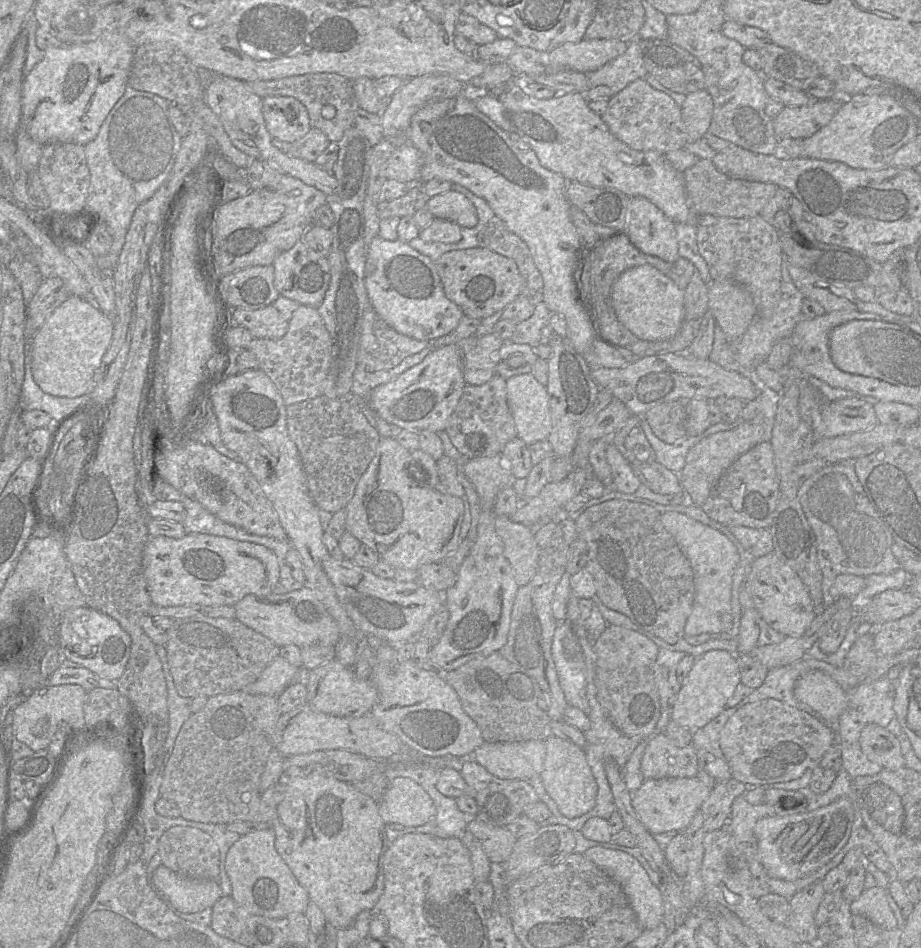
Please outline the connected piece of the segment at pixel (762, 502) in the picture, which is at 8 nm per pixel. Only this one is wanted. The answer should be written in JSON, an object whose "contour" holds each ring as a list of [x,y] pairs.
{"contour":[[[770,441],[761,442],[740,456],[721,476],[702,509],[707,516],[731,529],[734,526],[770,528],[779,498],[779,479]]]}

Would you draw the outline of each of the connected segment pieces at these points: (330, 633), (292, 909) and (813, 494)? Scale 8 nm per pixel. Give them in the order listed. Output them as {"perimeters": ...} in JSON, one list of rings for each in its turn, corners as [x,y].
{"perimeters":[[[[308,585],[286,594],[249,594],[233,607],[238,621],[269,638],[279,648],[289,644],[295,644],[300,648],[314,644],[336,645],[341,636],[338,624]]],[[[272,828],[240,836],[226,854],[224,870],[231,885],[230,897],[251,914],[272,919],[283,918],[292,913],[304,914],[310,902],[307,891],[298,883],[288,865],[277,852],[275,832]]],[[[853,462],[826,465],[798,488],[797,497],[816,536],[825,606],[829,605],[828,590],[839,575],[867,578],[873,574],[889,574],[900,568],[891,549],[893,537],[879,521],[856,475]]]]}

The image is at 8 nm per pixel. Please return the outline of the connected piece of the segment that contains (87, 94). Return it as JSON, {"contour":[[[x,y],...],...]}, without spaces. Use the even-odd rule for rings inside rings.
{"contour":[[[106,30],[97,39],[82,44],[48,47],[43,59],[24,77],[21,97],[22,127],[37,143],[67,142],[85,145],[98,134],[104,120],[127,87],[134,57],[128,38],[116,30]]]}

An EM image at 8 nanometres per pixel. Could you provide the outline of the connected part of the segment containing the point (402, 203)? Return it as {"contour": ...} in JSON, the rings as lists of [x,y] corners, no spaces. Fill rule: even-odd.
{"contour":[[[413,183],[403,196],[393,200],[380,201],[377,205],[377,216],[380,220],[390,217],[413,216],[415,212],[425,207],[427,200],[422,183]]]}

